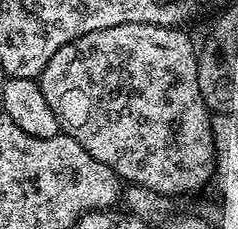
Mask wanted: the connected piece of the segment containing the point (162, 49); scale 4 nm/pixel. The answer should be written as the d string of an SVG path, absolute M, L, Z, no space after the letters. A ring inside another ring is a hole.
M123 23L114 25L110 29L98 29L94 33L79 35L74 41L62 45L54 57L46 65L46 69L39 77L39 85L42 89L42 97L50 104L50 109L54 109L54 117L58 117L60 130L65 135L74 137L90 157L102 161L114 173L120 176L125 184L136 184L145 186L148 189L157 191L158 194L169 197L176 195L188 195L191 191L200 191L204 186L206 188L213 182L213 171L216 165L215 137L212 135L212 118L208 107L203 103L202 94L198 89L198 65L197 61L198 47L192 44L190 36L184 32L184 29L174 27L159 27L149 23Z

